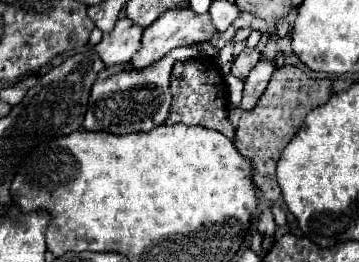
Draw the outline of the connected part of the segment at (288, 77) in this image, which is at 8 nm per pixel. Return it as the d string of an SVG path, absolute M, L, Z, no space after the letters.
M283 66L277 68L269 80L267 90L261 94L257 106L253 110L245 110L237 124L237 140L235 146L243 156L255 162L255 186L263 192L267 200L277 200L281 196L281 188L275 178L277 160L281 150L289 144L301 122L305 120L307 112L315 106L325 104L335 92L331 90L329 78L313 80L307 78L297 66Z

